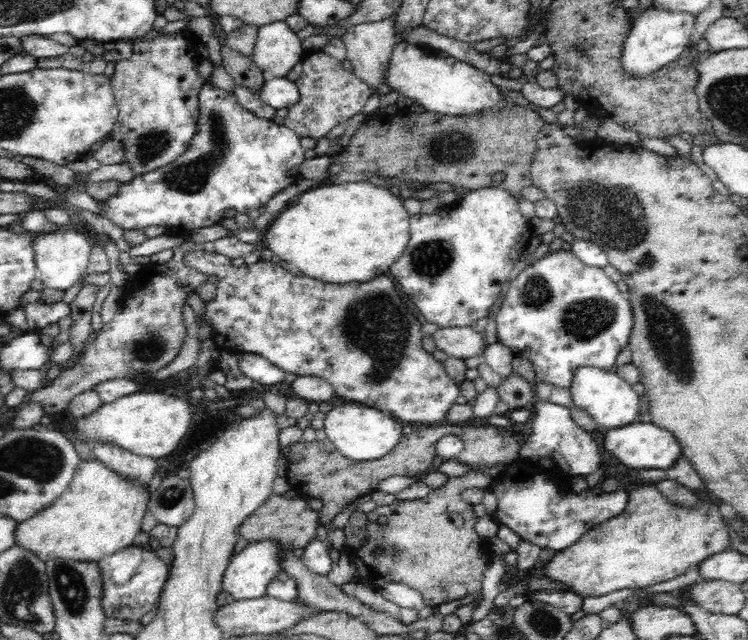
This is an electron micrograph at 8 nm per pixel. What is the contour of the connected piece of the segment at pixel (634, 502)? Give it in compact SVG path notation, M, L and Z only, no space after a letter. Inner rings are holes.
M641 484L629 492L625 512L597 524L578 542L556 552L556 558L542 566L542 574L558 586L570 586L583 599L670 580L710 555L731 550L731 537L718 505L711 498L698 498L696 508L681 508L671 504L654 484Z

